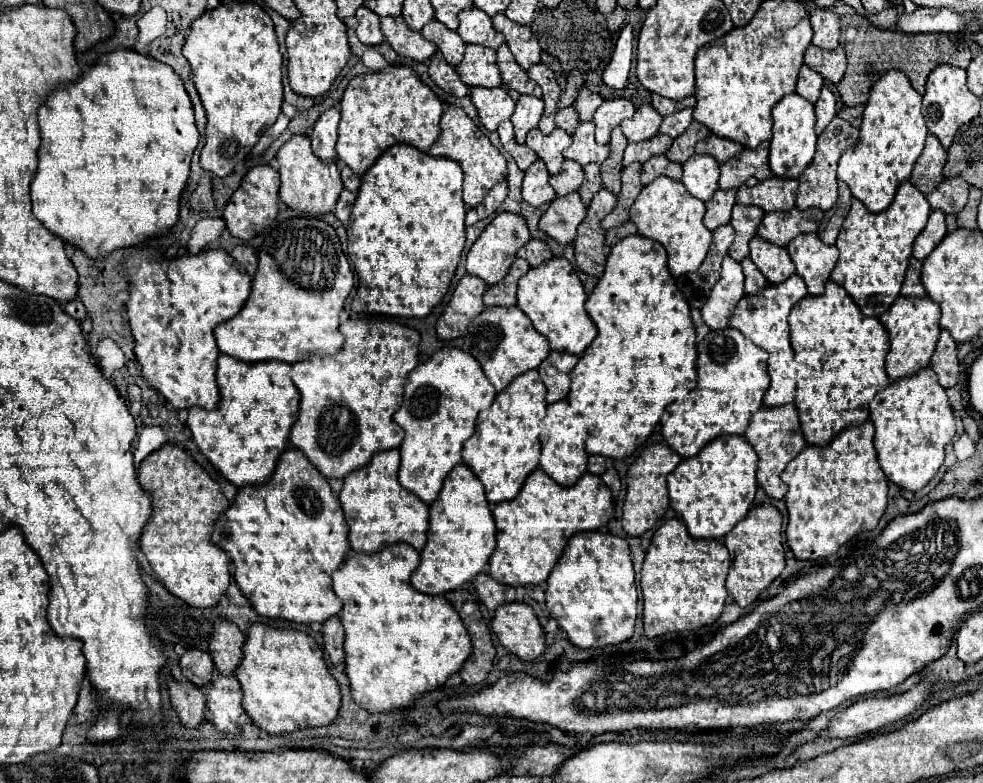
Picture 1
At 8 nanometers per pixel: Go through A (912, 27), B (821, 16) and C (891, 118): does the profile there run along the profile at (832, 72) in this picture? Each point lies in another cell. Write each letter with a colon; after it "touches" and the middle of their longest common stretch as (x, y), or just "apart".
A: apart
B: touches (824, 49)
C: apart

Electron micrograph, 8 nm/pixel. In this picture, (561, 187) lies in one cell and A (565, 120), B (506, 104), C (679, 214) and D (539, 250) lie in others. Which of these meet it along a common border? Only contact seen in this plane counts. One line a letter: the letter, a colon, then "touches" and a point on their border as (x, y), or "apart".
A: apart
B: apart
C: apart
D: apart

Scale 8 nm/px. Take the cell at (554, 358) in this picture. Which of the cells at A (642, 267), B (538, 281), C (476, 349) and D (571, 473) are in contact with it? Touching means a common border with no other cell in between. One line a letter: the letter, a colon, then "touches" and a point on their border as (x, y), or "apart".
A: touches (570, 377)
B: touches (565, 352)
C: touches (543, 360)
D: touches (557, 401)

